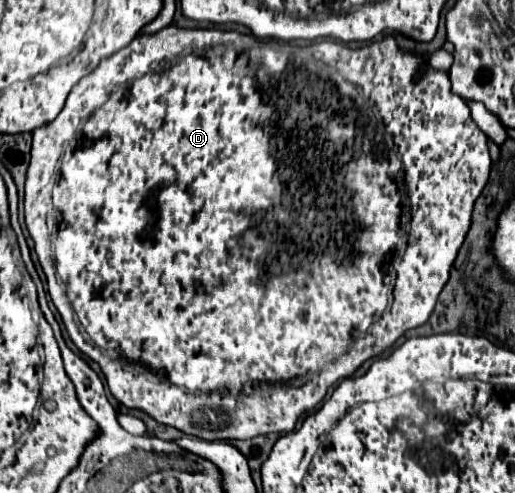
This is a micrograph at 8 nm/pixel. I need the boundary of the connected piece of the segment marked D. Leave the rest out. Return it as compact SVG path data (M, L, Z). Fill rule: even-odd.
M167 26L167 28L163 28L163 30L155 32L155 34L139 34L139 36L135 36L125 48L121 48L113 56L101 60L99 66L93 72L89 72L85 78L81 78L81 82L71 90L71 94L69 94L63 110L59 112L59 116L55 120L51 120L49 124L45 124L45 126L41 126L41 128L37 128L33 132L31 164L27 168L24 186L25 224L29 228L29 234L31 234L33 242L35 242L35 252L39 256L41 268L45 272L48 293L53 304L57 306L63 322L65 322L65 328L67 328L73 344L85 356L89 356L91 360L95 360L101 366L101 370L103 370L103 374L107 378L107 386L109 386L111 394L121 404L125 404L127 408L143 410L143 412L151 414L157 422L173 426L173 428L179 428L181 432L197 436L197 438L203 438L203 440L233 440L233 438L249 440L249 438L271 434L271 432L287 434L287 432L291 432L295 428L295 424L297 424L297 420L299 420L299 416L303 412L315 408L325 398L325 394L327 394L331 384L335 384L337 380L353 376L361 368L363 362L383 354L407 330L417 328L417 326L421 326L421 324L425 324L429 320L429 316L431 316L431 312L433 312L433 308L437 304L437 296L443 290L445 282L449 280L449 270L451 270L453 260L455 260L455 256L457 256L457 252L459 252L459 248L461 248L461 244L465 240L465 234L469 230L473 204L475 204L477 196L481 194L483 186L487 184L489 170L491 170L491 156L489 156L489 148L487 148L487 136L471 120L471 114L469 114L469 108L467 108L465 100L451 92L449 74L447 72L437 72L437 70L427 66L427 74L421 80L415 80L415 72L417 72L417 66L421 62L423 60L419 56L409 54L409 52L401 52L397 48L393 36L387 36L381 42L373 42L373 44L367 44L367 46L361 46L361 48L357 49L347 48L346 44L331 40L323 40L322 42L311 44L311 46L305 46L305 48L301 48L301 46L293 46L291 48L291 44L287 44L287 42L261 42L261 40L253 40L253 36L243 36L243 34L237 34L237 32L223 32L223 30L211 30L211 28L209 30L201 30L201 28ZM287 66L291 66L291 78L283 78L283 72L287 70ZM297 80L299 80L299 94L291 92L291 86L295 86ZM399 154L401 154L401 160L403 160L405 182L403 182L403 174L401 174ZM405 236L407 236L407 248L405 248L405 254L401 256L397 278L395 278L395 264L399 260L399 252L403 248ZM45 254L49 256L51 268L53 268L49 272L45 270ZM391 290L393 290L393 304L387 308L389 292Z

